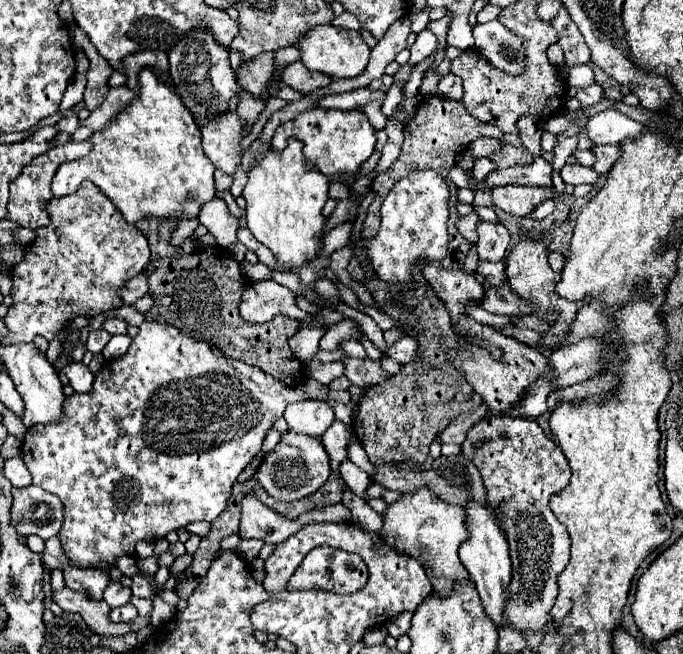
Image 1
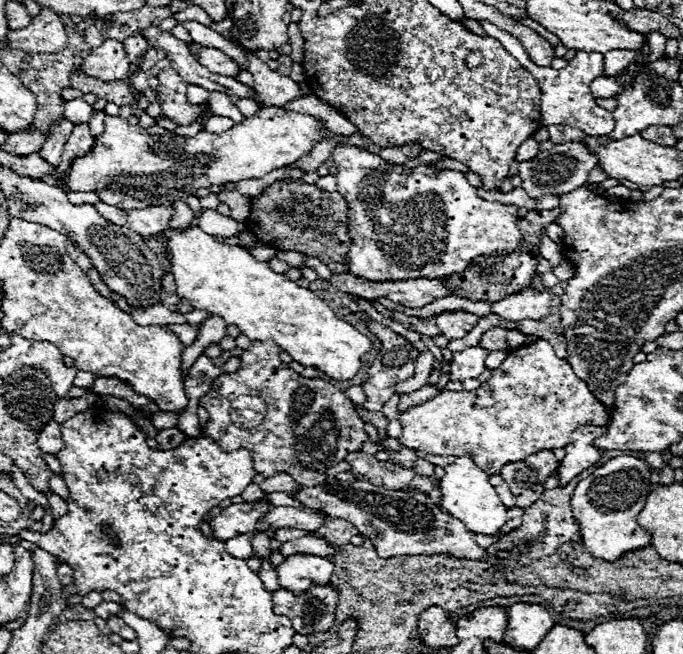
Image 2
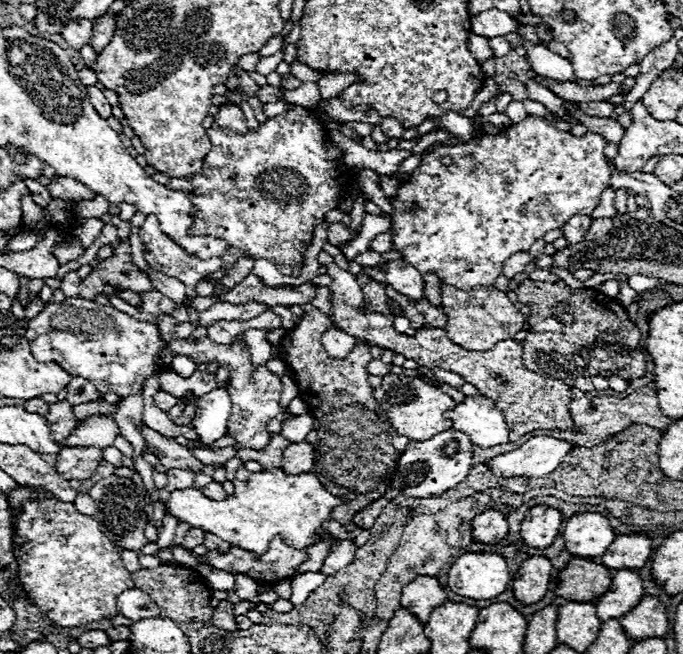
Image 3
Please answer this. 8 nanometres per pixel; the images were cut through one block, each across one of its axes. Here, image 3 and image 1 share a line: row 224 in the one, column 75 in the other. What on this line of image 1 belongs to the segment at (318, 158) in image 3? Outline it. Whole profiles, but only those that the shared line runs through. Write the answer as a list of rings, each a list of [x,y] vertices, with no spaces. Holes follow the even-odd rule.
[[[82,182],[76,192],[64,198],[52,198],[52,202],[48,204],[48,212],[50,224],[42,230],[36,230],[36,242],[28,246],[28,254],[24,256],[24,260],[14,266],[14,304],[8,308],[6,314],[8,336],[2,338],[2,344],[32,342],[38,334],[52,340],[76,316],[94,318],[122,306],[118,290],[126,284],[126,280],[142,272],[150,262],[150,248],[144,234],[136,226],[124,222],[120,210],[116,210],[112,200],[92,182]]]

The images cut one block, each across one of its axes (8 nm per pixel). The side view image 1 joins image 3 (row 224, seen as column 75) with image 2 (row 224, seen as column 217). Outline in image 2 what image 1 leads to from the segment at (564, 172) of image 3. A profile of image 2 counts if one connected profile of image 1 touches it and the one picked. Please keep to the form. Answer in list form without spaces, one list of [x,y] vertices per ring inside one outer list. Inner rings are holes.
[[[336,146],[332,160],[336,168],[340,168],[336,176],[338,192],[348,200],[348,234],[352,244],[346,260],[352,274],[362,274],[362,278],[374,282],[386,278],[448,278],[450,274],[466,270],[478,256],[510,252],[522,242],[518,230],[518,208],[514,204],[482,200],[476,194],[476,188],[468,184],[464,172],[436,170],[430,164],[406,172],[402,164],[388,164],[380,156],[354,146]]]

